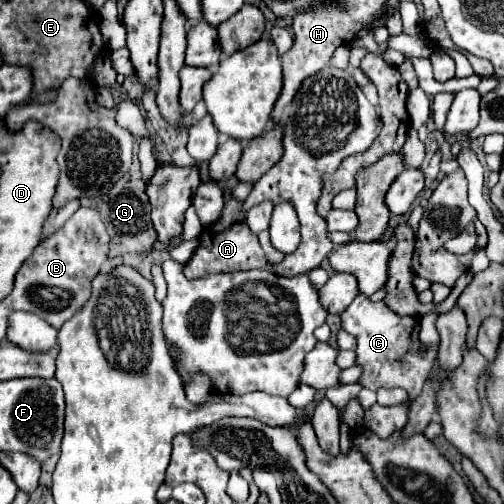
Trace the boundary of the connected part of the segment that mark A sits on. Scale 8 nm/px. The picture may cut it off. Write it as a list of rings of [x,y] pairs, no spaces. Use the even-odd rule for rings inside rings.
[[[226,187],[224,191],[224,213],[222,217],[214,223],[202,229],[200,233],[200,245],[194,253],[194,257],[186,263],[184,275],[188,279],[200,279],[208,273],[234,273],[234,271],[248,271],[248,269],[264,269],[266,267],[266,257],[264,251],[258,243],[258,237],[250,233],[246,225],[246,213],[240,209],[242,201],[232,199],[230,189]]]

